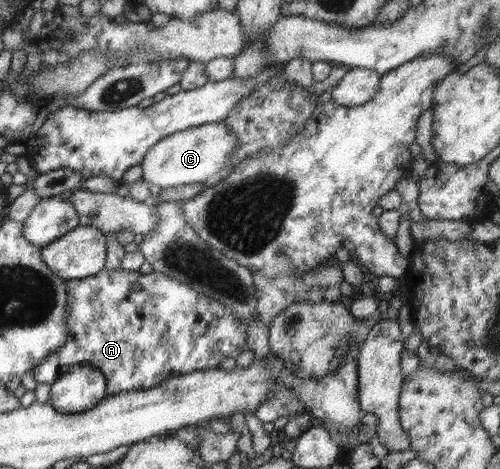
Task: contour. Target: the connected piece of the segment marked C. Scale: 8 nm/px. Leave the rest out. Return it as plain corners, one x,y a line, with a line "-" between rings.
224,121
199,125
195,128
177,131
148,150
142,165
142,181
157,185
162,191
184,185
211,183
220,179
223,169
233,159
236,138

